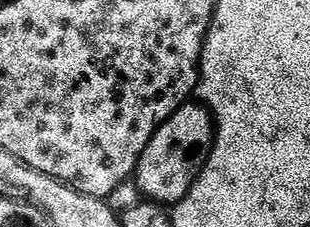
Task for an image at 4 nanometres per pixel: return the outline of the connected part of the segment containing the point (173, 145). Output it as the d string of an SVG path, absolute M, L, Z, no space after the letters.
M185 104L179 106L167 120L154 132L146 144L142 156L136 165L134 182L140 185L145 199L159 204L181 202L194 184L196 175L212 148L214 123L212 115L203 105Z

